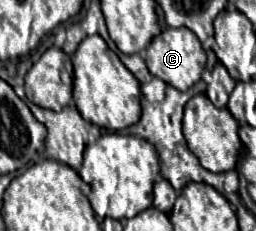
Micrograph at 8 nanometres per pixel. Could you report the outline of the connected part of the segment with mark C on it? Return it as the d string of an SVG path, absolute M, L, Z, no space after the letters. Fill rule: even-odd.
M168 28L160 36L156 36L148 46L146 66L152 76L158 76L166 84L174 86L176 90L188 90L196 84L206 66L206 52L200 46L200 40L188 28Z

